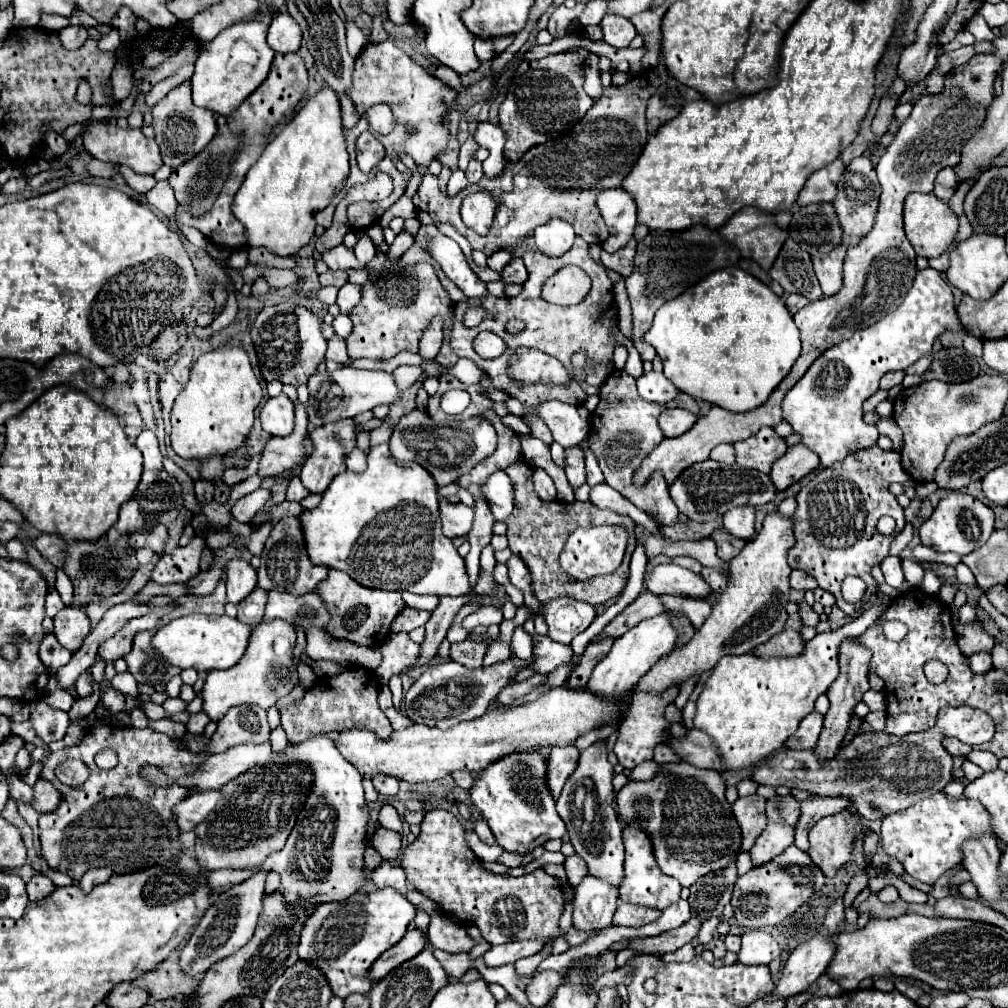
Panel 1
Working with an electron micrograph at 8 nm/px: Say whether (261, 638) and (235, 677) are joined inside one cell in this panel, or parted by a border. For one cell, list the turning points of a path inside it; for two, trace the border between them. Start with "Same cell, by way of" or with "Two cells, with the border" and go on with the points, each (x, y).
Same cell, by way of (259, 667)

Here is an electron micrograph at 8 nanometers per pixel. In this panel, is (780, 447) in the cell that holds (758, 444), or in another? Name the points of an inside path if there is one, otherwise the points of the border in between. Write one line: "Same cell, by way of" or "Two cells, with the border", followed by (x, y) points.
Same cell, by way of (764, 447), (773, 443)

